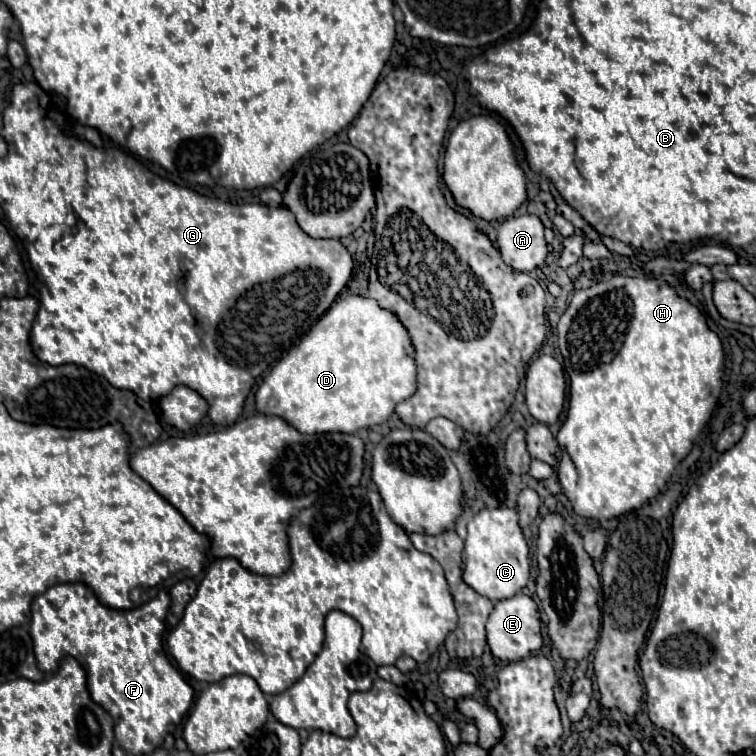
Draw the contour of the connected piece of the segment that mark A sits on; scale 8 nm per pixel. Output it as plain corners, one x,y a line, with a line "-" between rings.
537,215
507,217
497,229
497,247
503,261
515,271
533,271
541,267
547,257
547,241
543,237
543,223

